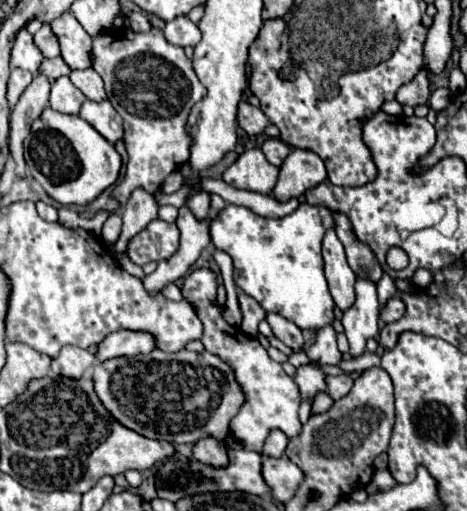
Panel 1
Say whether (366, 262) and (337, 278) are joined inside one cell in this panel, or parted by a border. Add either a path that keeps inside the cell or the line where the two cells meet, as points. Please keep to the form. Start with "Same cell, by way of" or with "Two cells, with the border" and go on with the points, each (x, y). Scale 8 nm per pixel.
Two cells, with the border (334, 228), (338, 239), (344, 245), (348, 265), (350, 265), (357, 278)

